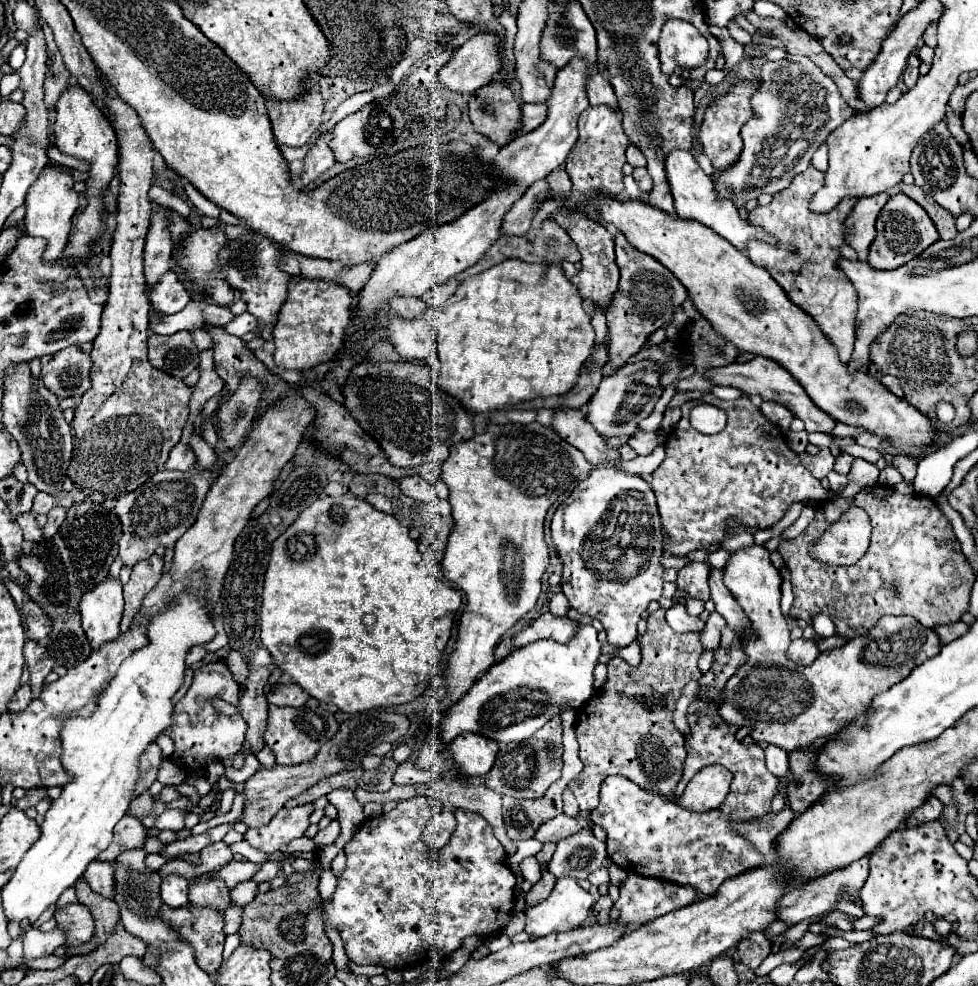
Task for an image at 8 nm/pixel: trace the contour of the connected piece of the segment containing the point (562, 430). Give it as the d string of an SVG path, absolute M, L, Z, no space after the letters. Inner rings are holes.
M555 409L555 423L551 423L551 427L559 433L559 437L577 447L593 465L619 457L619 451L605 447L603 437L587 423L587 417L581 409Z

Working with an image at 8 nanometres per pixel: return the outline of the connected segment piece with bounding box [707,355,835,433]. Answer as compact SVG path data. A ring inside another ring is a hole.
M755 355L747 363L731 363L731 367L715 367L715 371L707 371L707 379L711 379L713 385L725 385L725 387L735 387L743 393L757 393L763 397L763 401L773 401L783 407L787 407L795 417L799 417L805 423L805 431L813 433L829 433L835 427L835 421L821 411L805 393L805 389L773 359L767 359L763 355Z

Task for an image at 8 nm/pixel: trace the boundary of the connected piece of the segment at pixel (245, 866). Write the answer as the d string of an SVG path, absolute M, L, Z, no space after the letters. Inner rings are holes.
M232 860L229 864L223 867L215 875L225 881L229 889L235 887L237 884L248 881L260 869L259 863L251 861L236 861Z

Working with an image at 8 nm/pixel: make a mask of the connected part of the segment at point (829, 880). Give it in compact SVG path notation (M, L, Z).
M863 857L863 859L851 863L851 865L845 867L845 869L839 869L839 871L833 871L833 873L823 875L823 877L819 877L819 879L813 879L813 881L805 883L803 887L791 887L791 891L789 891L787 895L783 895L783 899L779 899L779 921L783 921L783 923L787 923L789 927L793 927L793 925L797 925L797 923L803 921L803 919L817 917L817 915L823 915L823 913L831 911L833 905L837 903L839 891L843 889L845 893L843 893L841 897L847 899L847 893L861 891L867 875L869 875L869 857Z

